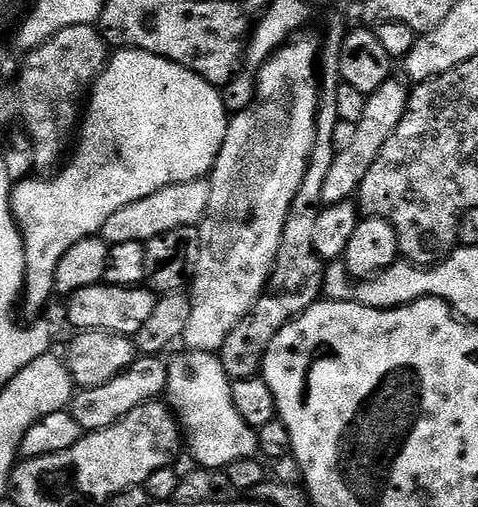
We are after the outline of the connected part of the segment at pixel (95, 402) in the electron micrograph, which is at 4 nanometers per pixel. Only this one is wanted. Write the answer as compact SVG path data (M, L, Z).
M140 355L135 363L120 377L102 383L102 387L80 389L73 396L70 411L78 419L84 433L97 433L114 423L118 423L130 411L146 403L163 398L168 388L168 361L160 355Z

